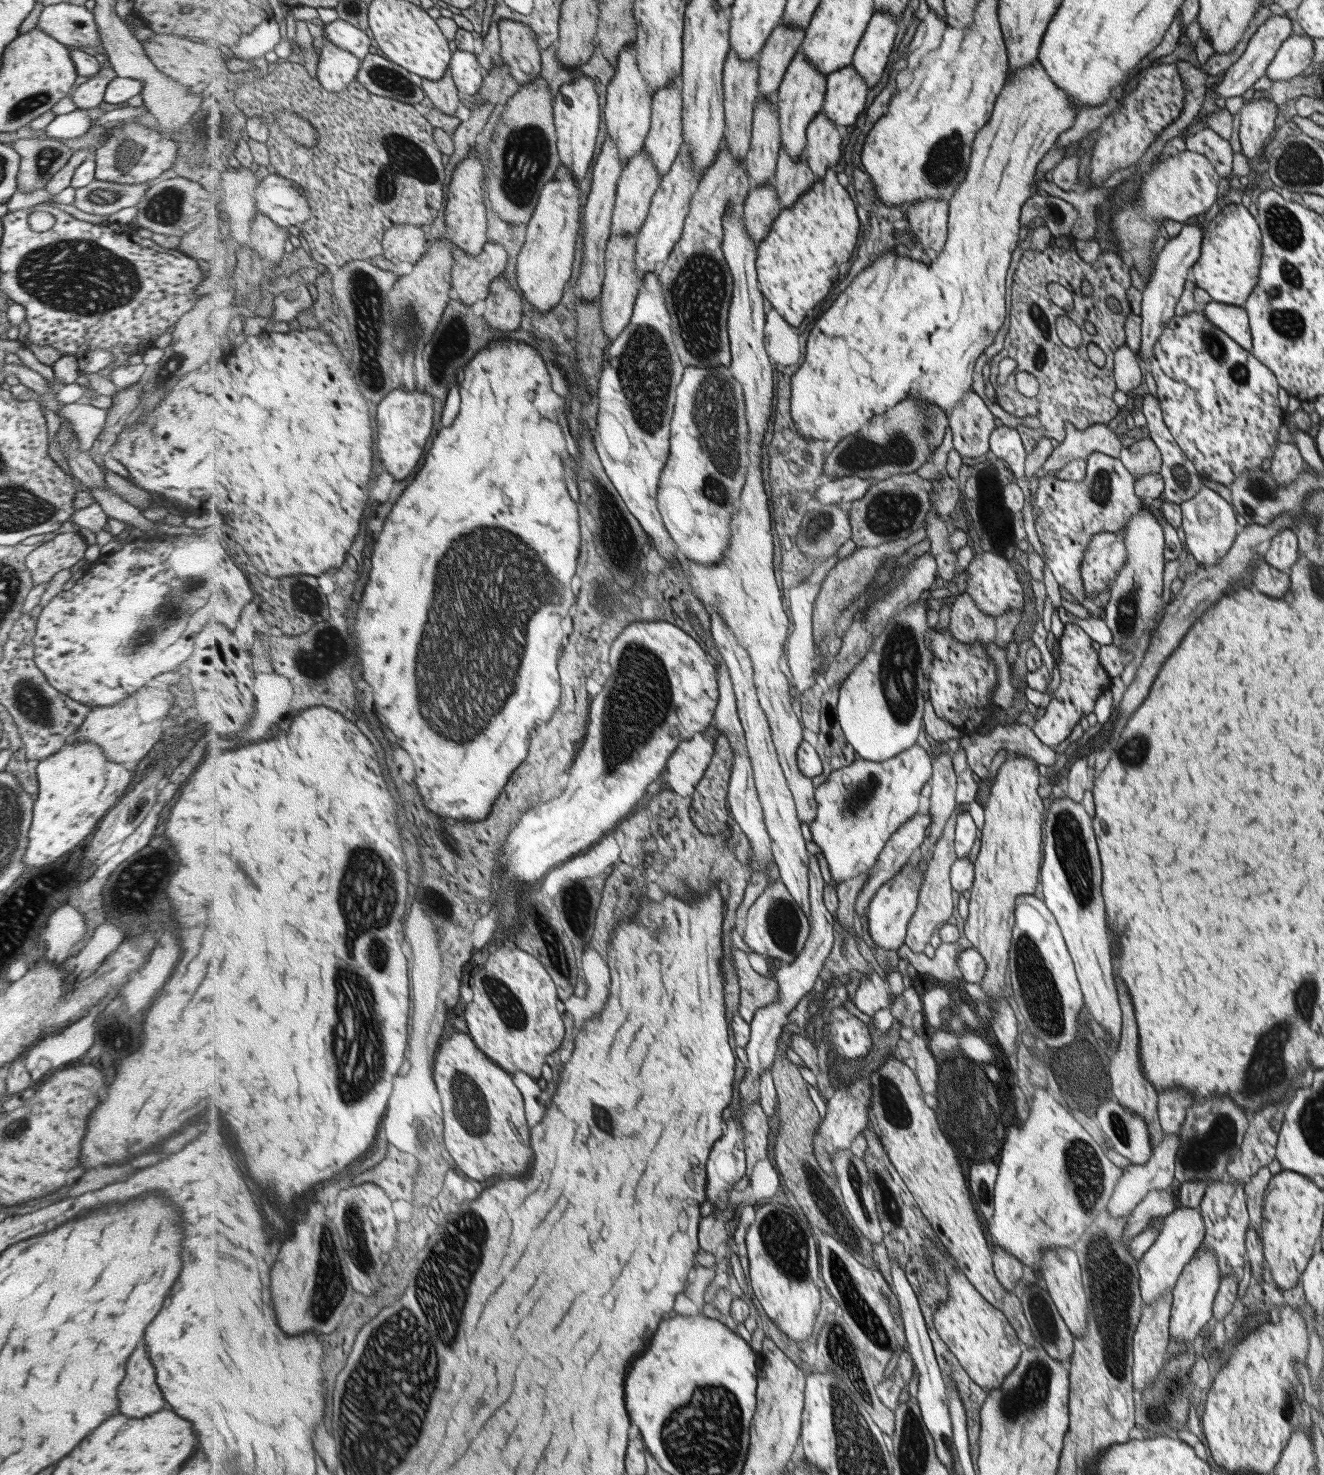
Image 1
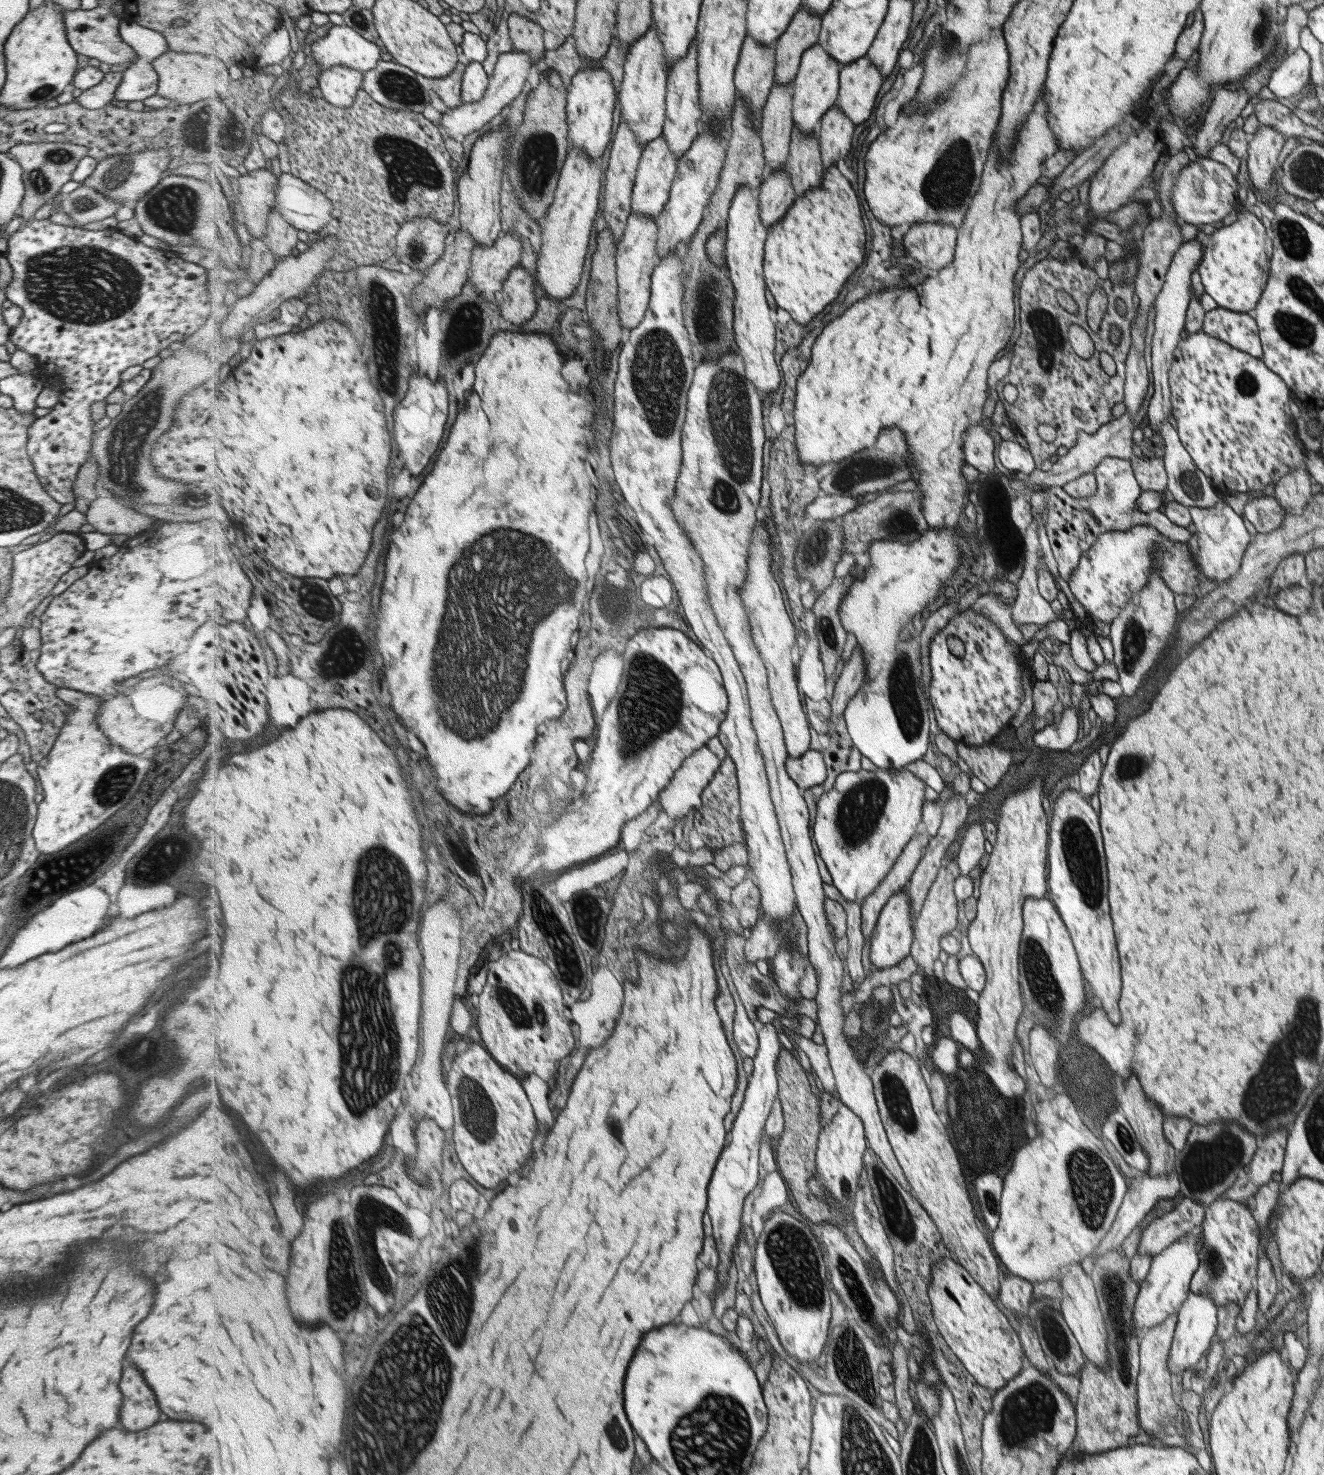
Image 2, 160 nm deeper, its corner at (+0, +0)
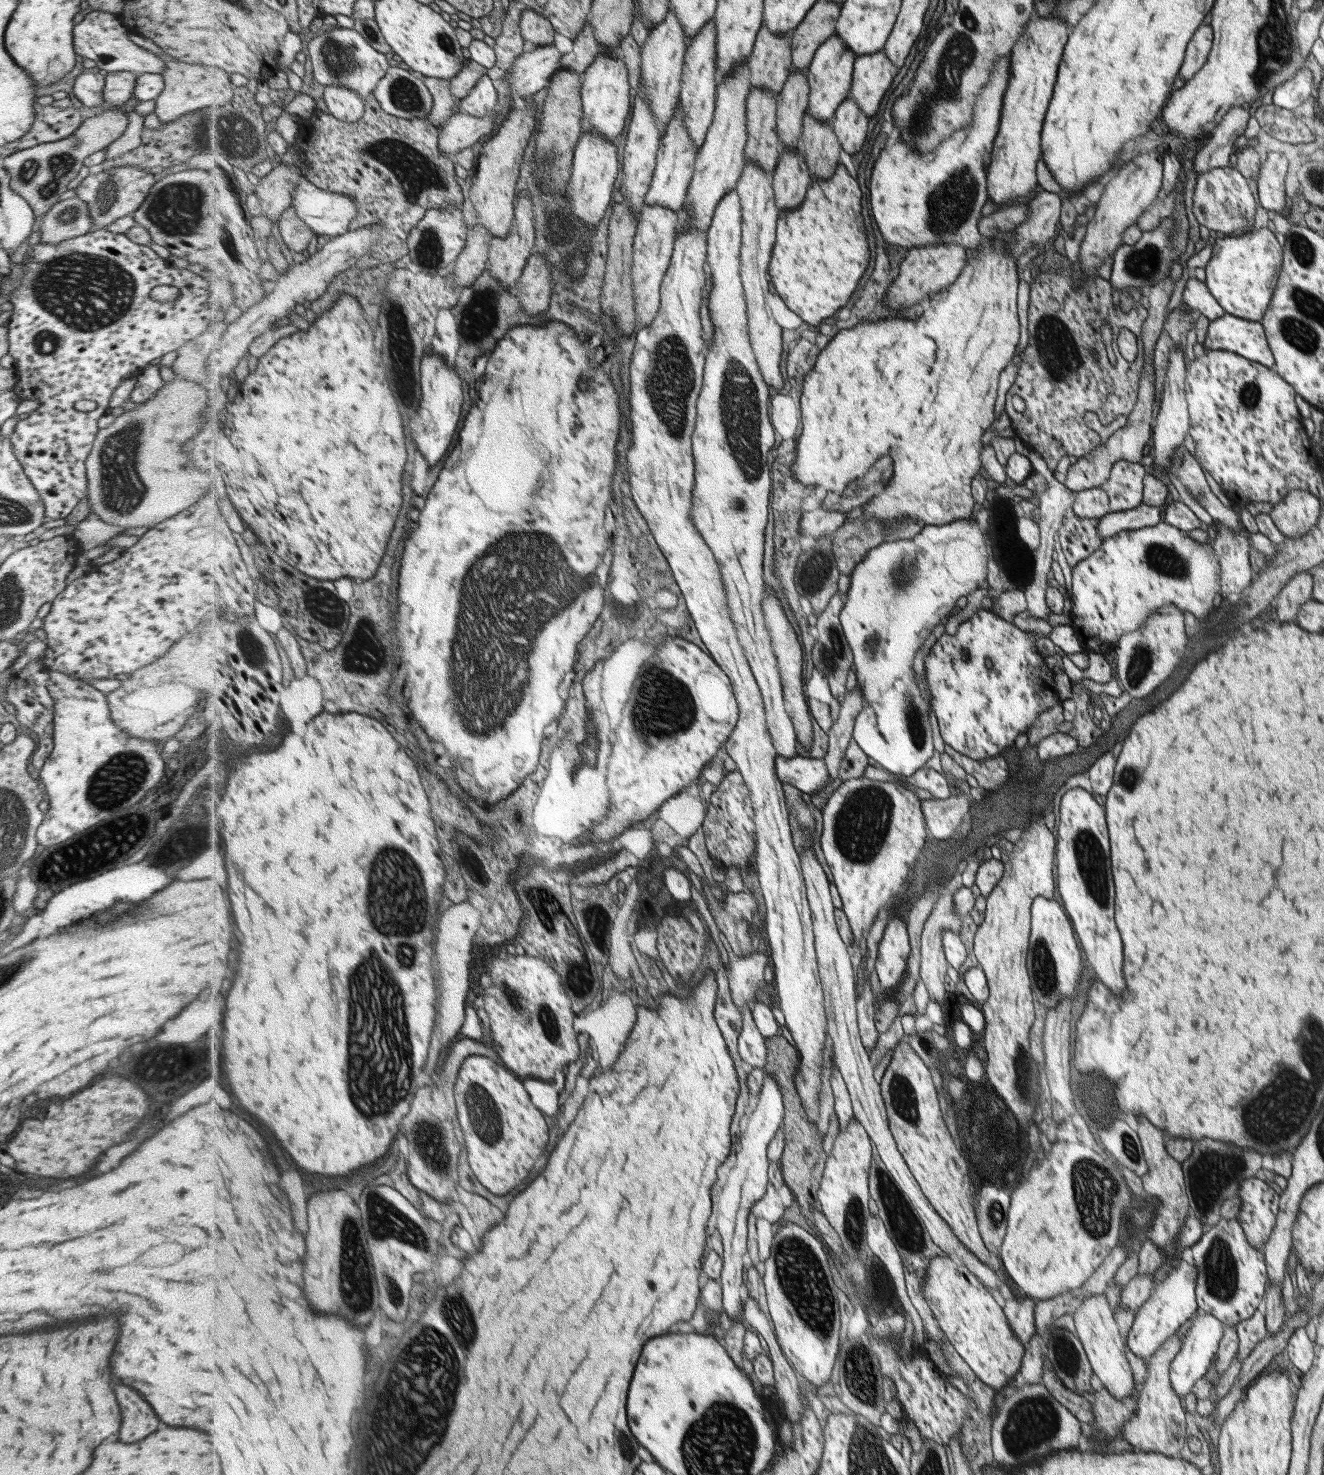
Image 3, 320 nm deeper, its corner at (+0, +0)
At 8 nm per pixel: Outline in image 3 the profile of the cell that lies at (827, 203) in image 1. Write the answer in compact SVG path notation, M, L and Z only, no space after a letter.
M840 163L831 178L817 177L812 181L801 210L785 210L777 222L778 237L770 273L777 294L805 324L817 326L847 306L867 272L871 246L867 242L861 202L863 190L859 182Z

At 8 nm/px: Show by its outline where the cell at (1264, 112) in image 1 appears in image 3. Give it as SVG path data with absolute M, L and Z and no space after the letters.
M1269 152L1265 161L1259 164L1256 184L1261 208L1285 215L1288 208L1285 205L1283 177L1287 172L1287 160L1281 153Z

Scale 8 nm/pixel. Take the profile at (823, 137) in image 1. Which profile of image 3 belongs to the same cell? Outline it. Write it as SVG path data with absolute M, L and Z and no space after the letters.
M848 99L837 109L831 126L849 154L857 157L857 152L863 150L869 132L869 117L853 99Z

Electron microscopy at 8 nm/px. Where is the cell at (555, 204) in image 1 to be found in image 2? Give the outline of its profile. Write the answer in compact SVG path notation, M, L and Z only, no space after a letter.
M571 146L557 184L555 203L549 207L548 216L539 221L544 232L542 234L544 245L537 259L536 276L539 286L542 286L554 303L557 299L569 298L579 286L583 276L591 232L594 231L595 218L601 208L603 178L606 178L603 176L606 171L599 164L595 164L595 161L585 149Z

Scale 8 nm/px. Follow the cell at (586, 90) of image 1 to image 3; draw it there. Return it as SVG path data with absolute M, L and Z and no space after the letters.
M601 53L583 73L582 99L584 100L584 132L599 133L615 142L625 132L631 114L632 81L625 60Z

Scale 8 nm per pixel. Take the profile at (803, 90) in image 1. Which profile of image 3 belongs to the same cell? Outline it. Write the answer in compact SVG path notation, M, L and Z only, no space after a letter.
M837 34L829 37L829 40L820 46L811 66L806 70L811 83L808 113L810 112L820 121L832 122L834 120L837 109L849 99L852 92L857 59L858 54L855 54L854 50L850 49L845 40Z

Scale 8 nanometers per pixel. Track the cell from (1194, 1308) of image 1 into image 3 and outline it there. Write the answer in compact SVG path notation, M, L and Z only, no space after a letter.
M1199 1308L1192 1314L1190 1320L1192 1322L1191 1327L1180 1344L1180 1351L1173 1357L1168 1372L1171 1388L1181 1398L1184 1398L1185 1394L1190 1392L1195 1380L1199 1380L1202 1375L1207 1374L1207 1368L1209 1368L1209 1364L1211 1364L1211 1360L1213 1360L1213 1356L1215 1356L1219 1347L1224 1327L1224 1323L1219 1322L1214 1316Z

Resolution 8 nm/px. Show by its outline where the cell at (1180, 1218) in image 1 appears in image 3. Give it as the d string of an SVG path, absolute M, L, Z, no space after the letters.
M1178 1259L1161 1283L1154 1282L1151 1294L1134 1313L1132 1328L1128 1330L1125 1345L1135 1356L1142 1359L1149 1358L1159 1348L1165 1339L1198 1310L1194 1289L1196 1286L1196 1268Z

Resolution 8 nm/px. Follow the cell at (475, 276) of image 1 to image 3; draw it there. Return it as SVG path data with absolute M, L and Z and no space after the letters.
M525 192L517 200L518 227L507 238L493 237L490 241L489 263L486 271L492 272L504 287L513 289L520 281L524 268L535 248L536 229L533 220L533 202Z

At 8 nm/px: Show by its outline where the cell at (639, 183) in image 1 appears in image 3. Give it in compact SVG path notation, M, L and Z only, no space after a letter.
M678 107L674 117L667 125L657 155L657 168L653 185L651 185L651 189L645 197L645 204L648 206L659 205L679 211L683 209L685 202L688 201L689 186L692 185L693 175L696 173L696 162L700 147L692 139L685 119L685 109Z

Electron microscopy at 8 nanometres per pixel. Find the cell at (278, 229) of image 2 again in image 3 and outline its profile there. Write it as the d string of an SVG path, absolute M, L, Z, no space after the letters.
M292 207L284 211L278 223L280 236L285 244L289 246L291 252L307 251L309 242L311 242L311 238L315 236L316 232L297 216L295 208Z

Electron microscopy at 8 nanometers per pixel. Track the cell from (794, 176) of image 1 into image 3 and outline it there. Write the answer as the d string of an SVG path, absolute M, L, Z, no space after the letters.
M810 112L805 115L802 137L795 147L805 155L813 179L831 178L840 165L840 156L844 151L840 138L831 122L820 121Z

